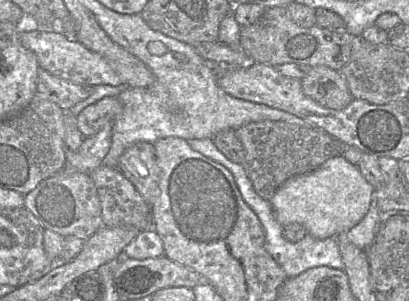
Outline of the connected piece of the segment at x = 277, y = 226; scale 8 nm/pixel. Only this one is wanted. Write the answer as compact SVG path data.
M192 139L187 141L191 148L202 155L218 162L231 172L234 177L235 183L241 193L243 200L253 210L262 224L265 231L265 249L279 264L285 272L287 278L295 277L300 273L319 266L327 266L338 270L344 271L344 263L341 258L339 246L336 238L318 239L310 234L306 234L303 239L297 242L287 241L282 234L282 225L276 220L271 203L268 200L261 198L254 190L252 183L241 164L230 161L224 154L222 154L212 139Z

